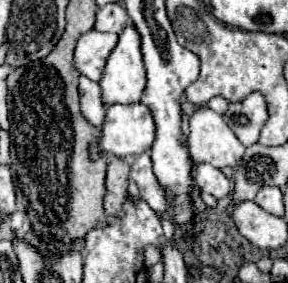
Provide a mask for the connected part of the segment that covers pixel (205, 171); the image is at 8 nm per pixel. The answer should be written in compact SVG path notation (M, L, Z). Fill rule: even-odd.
M200 164L198 166L196 186L202 192L210 192L216 200L226 198L232 192L232 182L218 168L214 168L210 164Z

